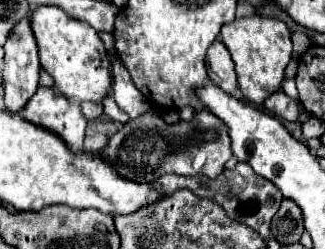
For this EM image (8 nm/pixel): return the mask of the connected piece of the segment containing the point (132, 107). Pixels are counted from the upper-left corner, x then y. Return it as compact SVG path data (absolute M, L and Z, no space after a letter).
M111 50L113 56L113 76L115 76L115 84L113 84L113 96L117 106L129 114L129 118L139 118L141 114L145 114L149 110L149 102L141 96L141 92L133 86L131 76L127 72L127 68L121 64L119 56L115 54L115 50Z

